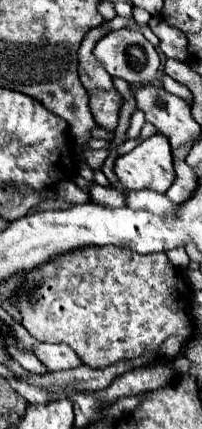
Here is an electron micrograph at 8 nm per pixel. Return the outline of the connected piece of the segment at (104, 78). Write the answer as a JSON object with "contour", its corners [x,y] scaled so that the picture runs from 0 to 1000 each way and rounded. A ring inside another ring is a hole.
{"contour":[[[535,51],[475,61],[475,65],[446,65],[406,93],[406,107],[386,117],[386,135],[396,135],[396,149],[386,149],[386,172],[396,172],[396,186],[416,196],[426,210],[465,210],[465,205],[564,205],[554,200],[554,182],[545,172],[515,163],[515,154],[475,140],[465,131],[465,107],[475,98],[525,84],[525,61]]]}

